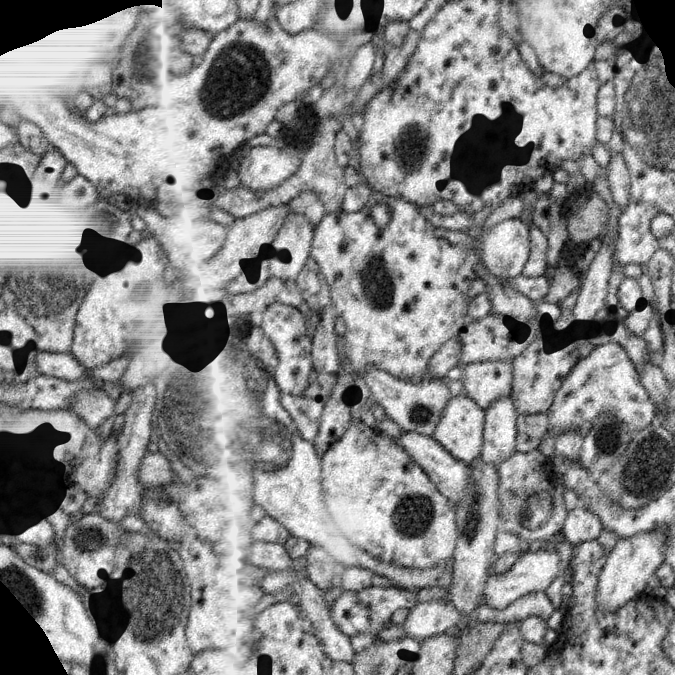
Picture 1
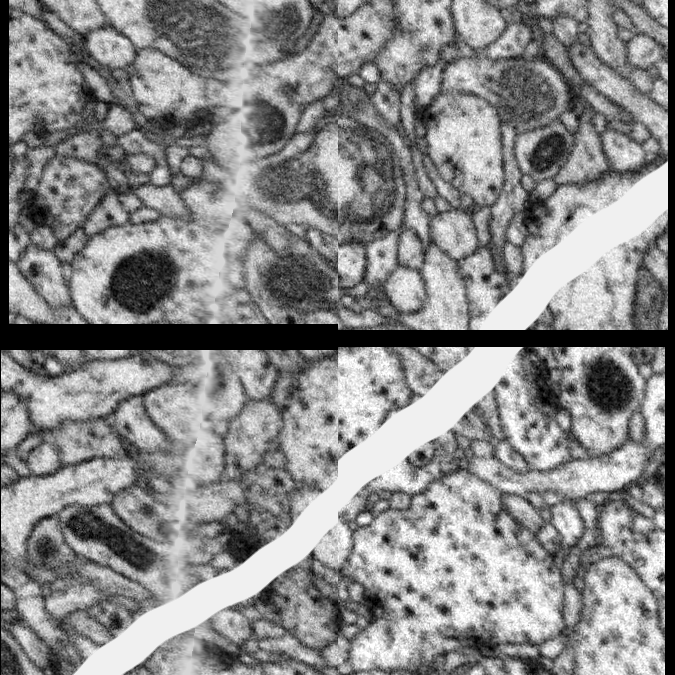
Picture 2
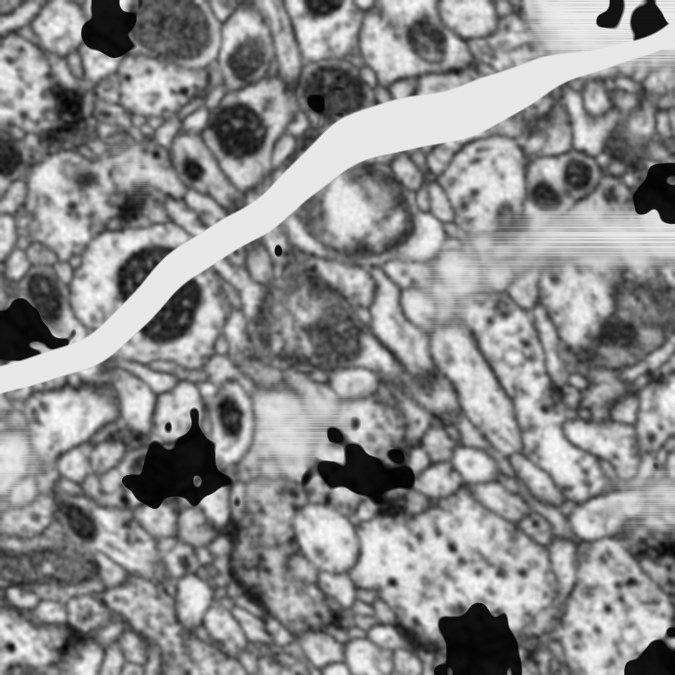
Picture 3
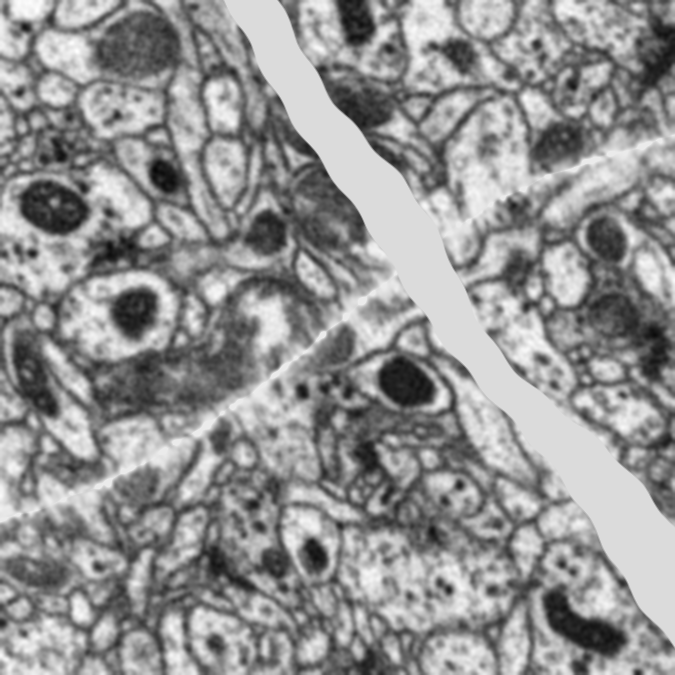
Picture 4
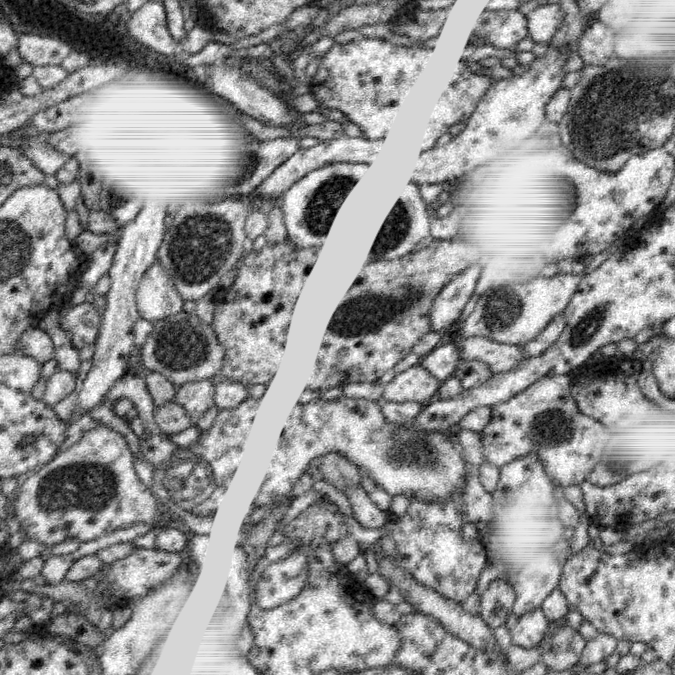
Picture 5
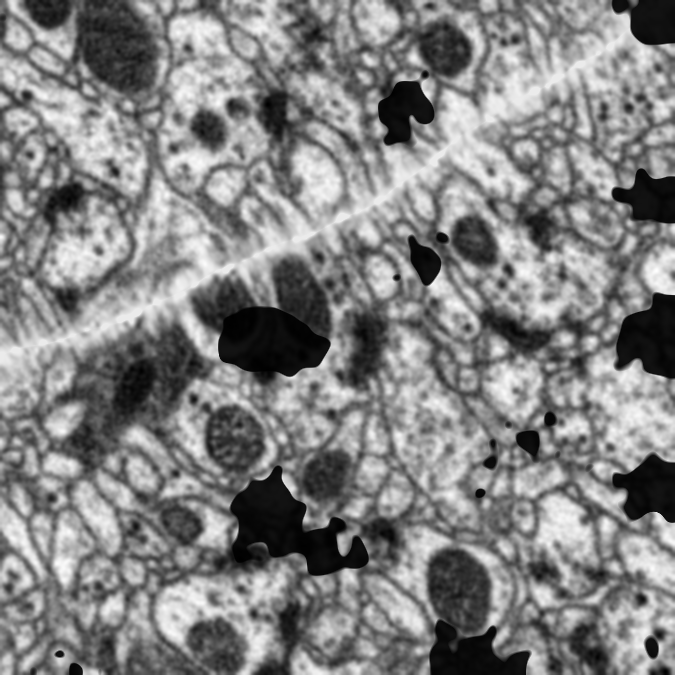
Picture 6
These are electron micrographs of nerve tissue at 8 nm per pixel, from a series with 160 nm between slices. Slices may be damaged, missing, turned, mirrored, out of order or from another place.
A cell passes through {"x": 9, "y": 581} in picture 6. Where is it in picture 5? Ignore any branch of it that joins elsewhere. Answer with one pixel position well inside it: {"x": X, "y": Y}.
{"x": 44, "y": 51}

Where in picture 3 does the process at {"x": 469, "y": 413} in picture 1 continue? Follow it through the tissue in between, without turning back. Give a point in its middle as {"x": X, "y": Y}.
{"x": 179, "y": 413}

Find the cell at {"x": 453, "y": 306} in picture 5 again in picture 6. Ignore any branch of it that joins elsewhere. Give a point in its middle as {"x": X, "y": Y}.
{"x": 261, "y": 223}

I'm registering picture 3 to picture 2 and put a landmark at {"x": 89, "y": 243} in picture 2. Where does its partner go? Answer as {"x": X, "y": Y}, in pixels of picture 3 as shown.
{"x": 88, "y": 250}

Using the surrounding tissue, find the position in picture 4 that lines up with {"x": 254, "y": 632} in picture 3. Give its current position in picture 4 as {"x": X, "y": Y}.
{"x": 245, "y": 627}

